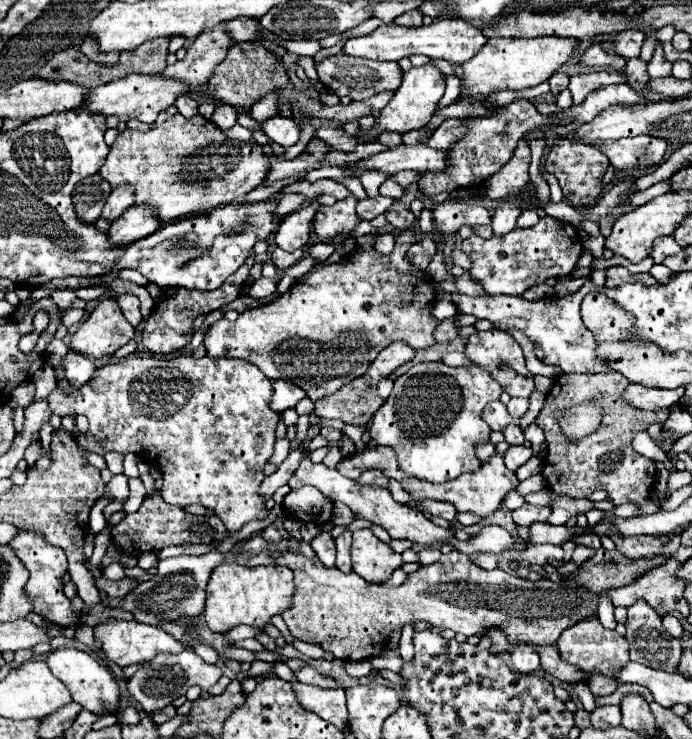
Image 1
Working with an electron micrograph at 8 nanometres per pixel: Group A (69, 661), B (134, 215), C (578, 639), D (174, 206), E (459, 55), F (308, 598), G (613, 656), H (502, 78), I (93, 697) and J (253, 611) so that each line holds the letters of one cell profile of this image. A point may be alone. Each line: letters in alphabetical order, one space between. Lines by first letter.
A I
B
C G
D
E
F
H
J

